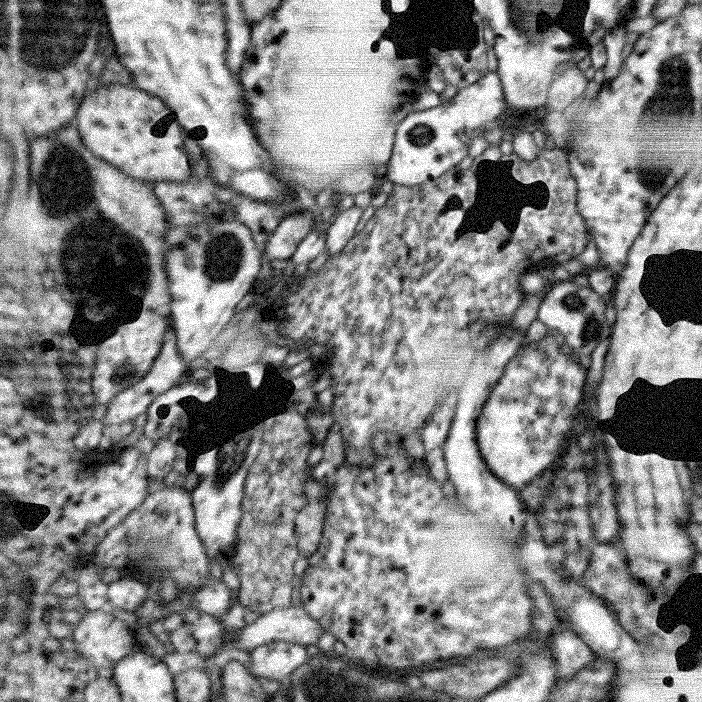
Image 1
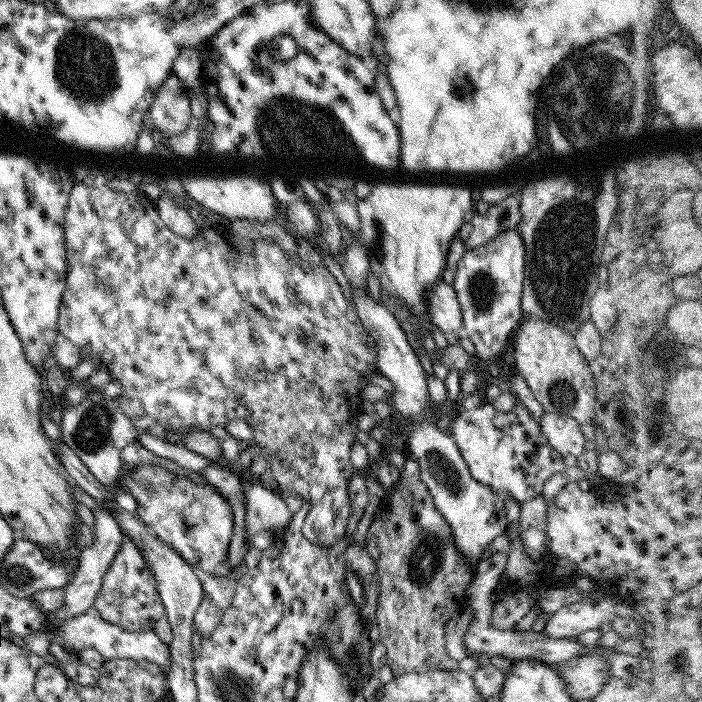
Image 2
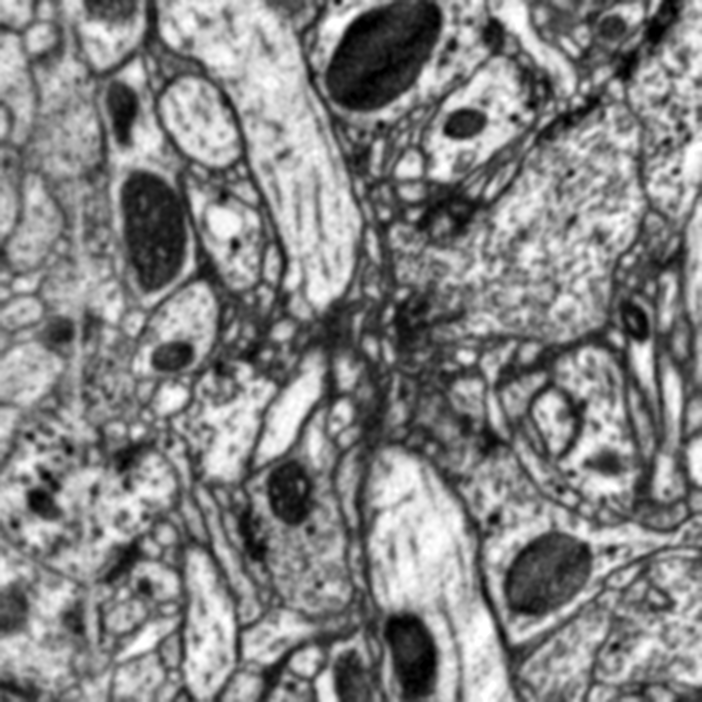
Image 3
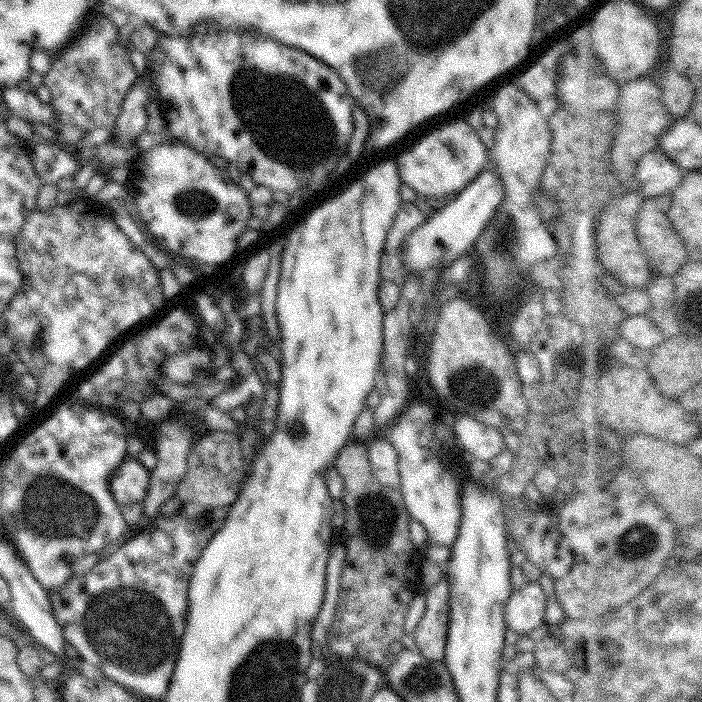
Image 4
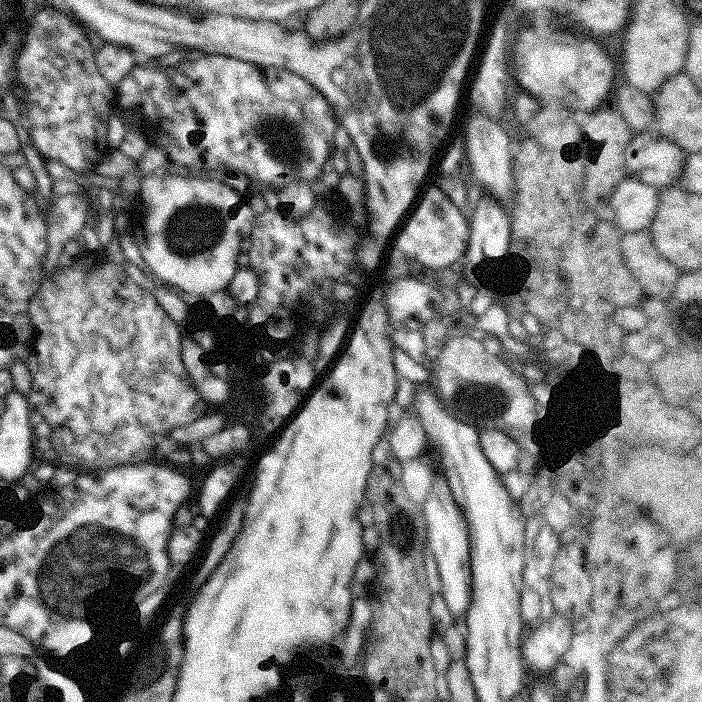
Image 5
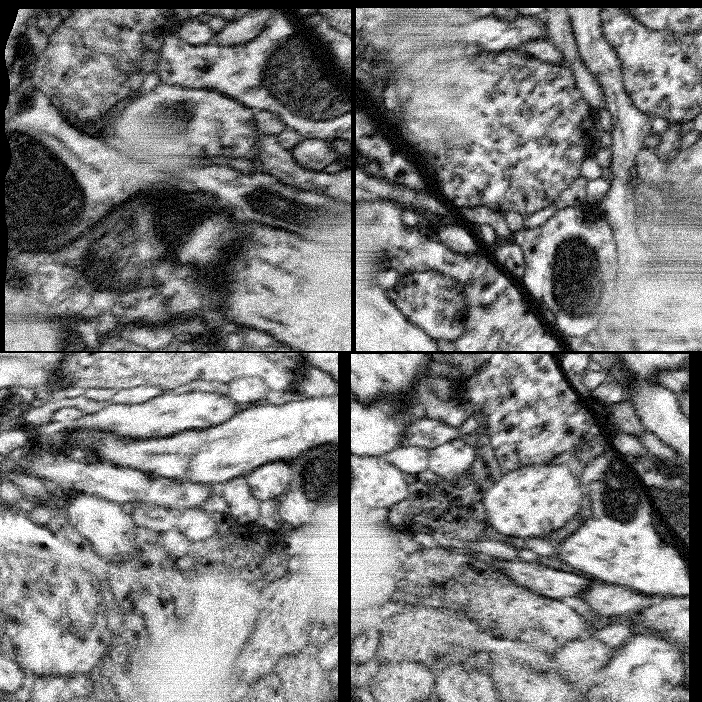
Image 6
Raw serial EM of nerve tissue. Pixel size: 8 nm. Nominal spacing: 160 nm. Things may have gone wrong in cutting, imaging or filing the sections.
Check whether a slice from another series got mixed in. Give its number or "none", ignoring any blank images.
none

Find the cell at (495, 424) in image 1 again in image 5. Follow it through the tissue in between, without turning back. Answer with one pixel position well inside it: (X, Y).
(187, 547)

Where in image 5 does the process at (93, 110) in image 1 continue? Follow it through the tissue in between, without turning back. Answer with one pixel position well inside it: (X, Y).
(422, 223)

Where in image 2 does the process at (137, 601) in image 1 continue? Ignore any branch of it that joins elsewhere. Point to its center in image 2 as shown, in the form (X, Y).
(579, 617)

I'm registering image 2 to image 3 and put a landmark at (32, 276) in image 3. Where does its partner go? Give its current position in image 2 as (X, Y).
(670, 276)

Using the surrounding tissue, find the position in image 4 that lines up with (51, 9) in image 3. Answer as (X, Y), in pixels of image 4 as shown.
(599, 61)

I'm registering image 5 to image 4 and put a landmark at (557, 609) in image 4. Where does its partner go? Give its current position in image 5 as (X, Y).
(567, 659)

